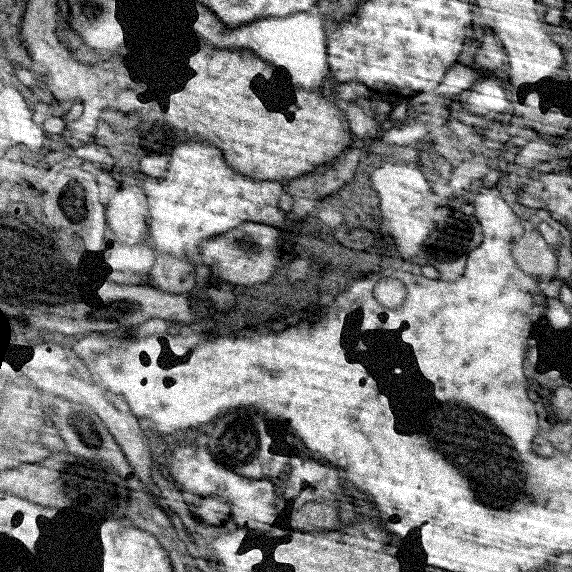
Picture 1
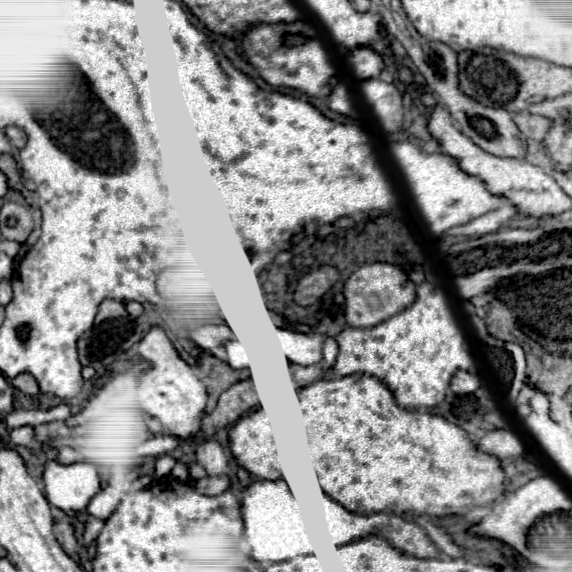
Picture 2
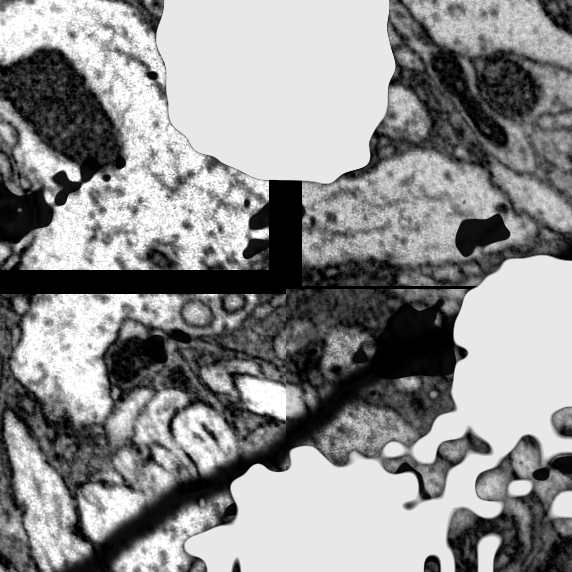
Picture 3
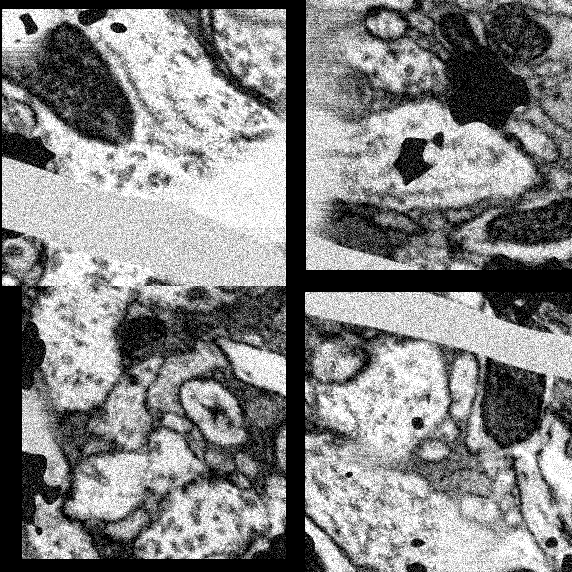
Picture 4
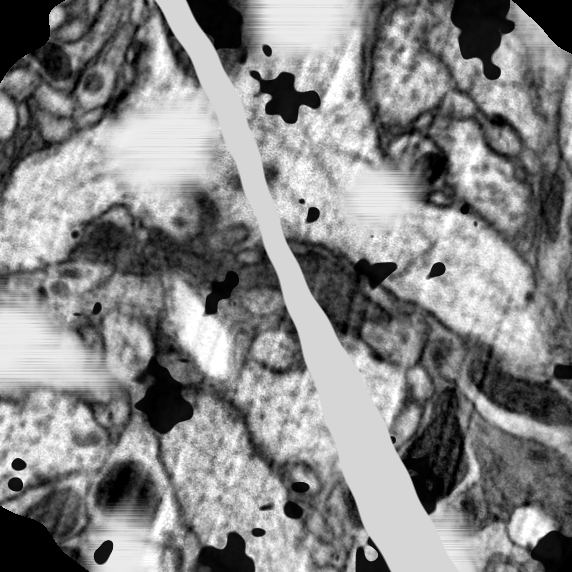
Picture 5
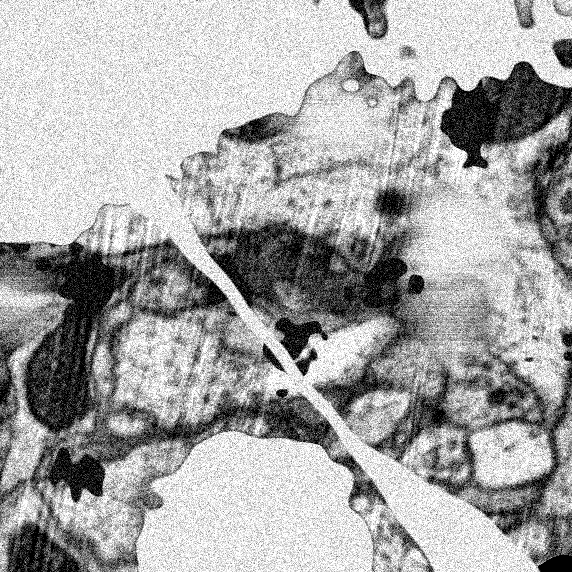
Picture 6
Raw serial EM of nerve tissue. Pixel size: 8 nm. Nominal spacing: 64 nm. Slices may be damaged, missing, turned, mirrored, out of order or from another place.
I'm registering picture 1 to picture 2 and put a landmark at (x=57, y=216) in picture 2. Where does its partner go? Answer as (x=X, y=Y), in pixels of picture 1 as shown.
(x=506, y=364)

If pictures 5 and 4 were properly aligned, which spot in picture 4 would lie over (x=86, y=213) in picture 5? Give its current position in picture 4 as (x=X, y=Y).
(x=112, y=320)

